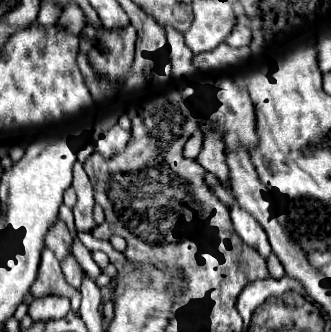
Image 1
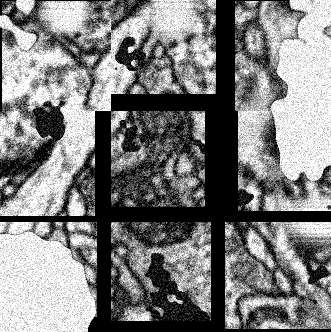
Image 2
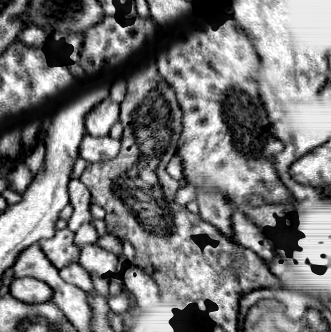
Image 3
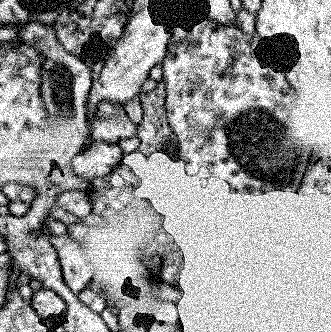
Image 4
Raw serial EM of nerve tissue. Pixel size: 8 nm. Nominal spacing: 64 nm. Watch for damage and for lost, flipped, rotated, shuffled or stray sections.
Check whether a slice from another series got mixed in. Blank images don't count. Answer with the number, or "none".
none

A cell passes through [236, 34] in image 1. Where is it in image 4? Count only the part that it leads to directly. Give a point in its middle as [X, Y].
[252, 3]

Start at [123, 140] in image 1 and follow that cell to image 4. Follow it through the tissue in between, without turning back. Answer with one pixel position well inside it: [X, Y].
[100, 159]

